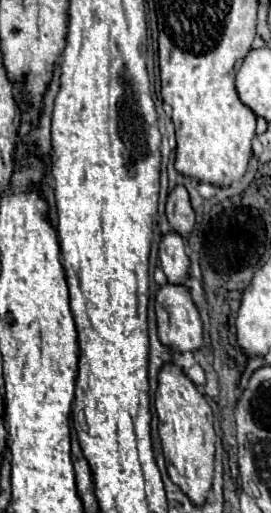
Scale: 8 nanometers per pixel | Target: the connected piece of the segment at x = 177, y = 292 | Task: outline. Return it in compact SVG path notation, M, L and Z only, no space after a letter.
M166 283L156 293L158 335L164 345L196 351L202 345L202 319L186 285Z

